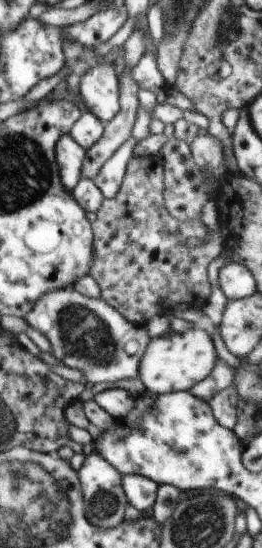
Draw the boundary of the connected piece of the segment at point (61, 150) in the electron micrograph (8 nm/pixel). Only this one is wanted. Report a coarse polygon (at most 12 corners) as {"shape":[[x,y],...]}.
{"shape":[[70,134],[57,141],[63,187],[82,181],[86,150]]}

